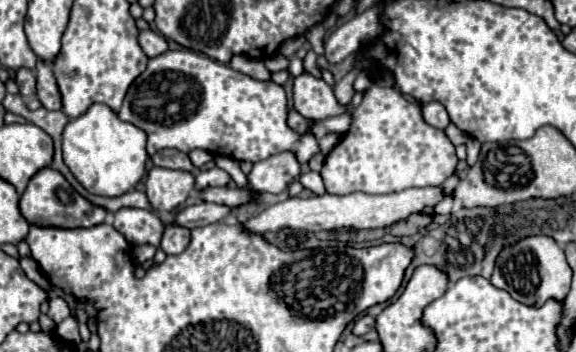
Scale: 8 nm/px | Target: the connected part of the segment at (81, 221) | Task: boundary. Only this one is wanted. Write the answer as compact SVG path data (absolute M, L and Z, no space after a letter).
M43 167L37 171L27 189L23 191L19 199L19 209L21 215L31 223L31 225L41 225L41 227L61 227L61 229L75 229L75 227L93 227L105 221L107 211L101 207L93 207L87 199L83 199L69 183L67 179L51 167Z

